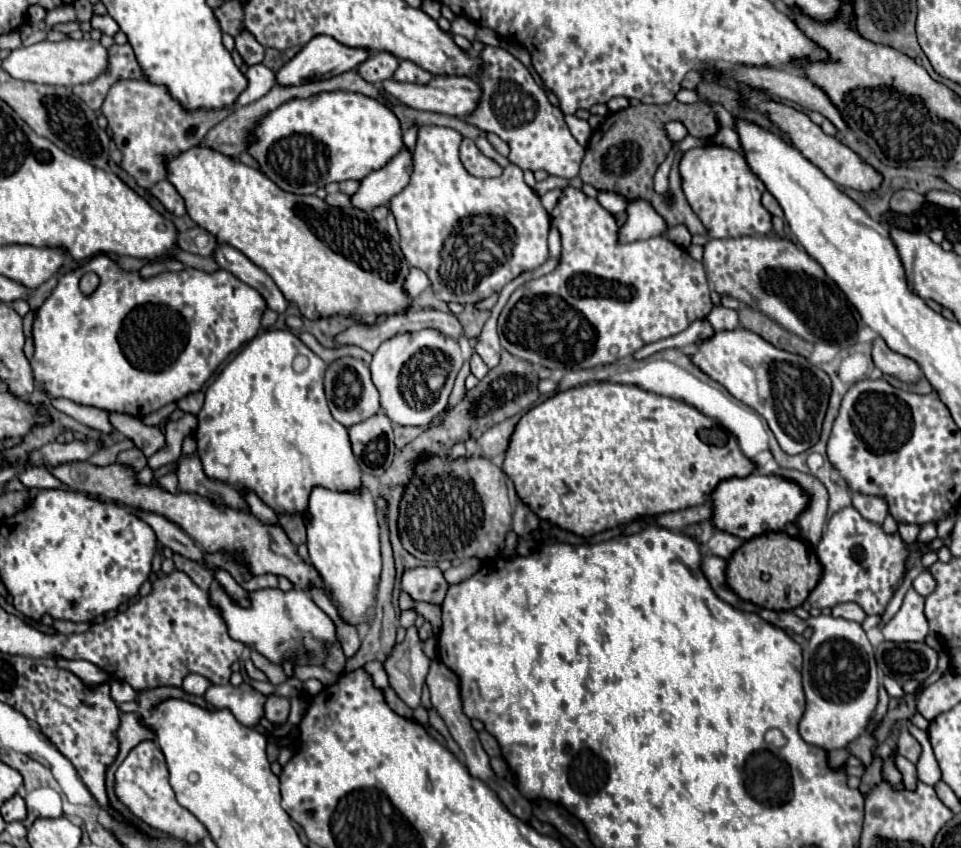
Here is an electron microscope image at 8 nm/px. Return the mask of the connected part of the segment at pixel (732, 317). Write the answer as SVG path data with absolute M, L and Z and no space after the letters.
M713 305L711 313L707 315L707 321L713 325L713 329L723 331L723 329L737 329L739 321L737 321L737 313L733 309L727 309L723 305Z

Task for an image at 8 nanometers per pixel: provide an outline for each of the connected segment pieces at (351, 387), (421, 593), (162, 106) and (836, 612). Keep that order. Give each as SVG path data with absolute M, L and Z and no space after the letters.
M351 357L339 359L339 361L335 361L327 367L325 395L327 395L327 401L329 401L331 415L347 429L369 419L369 417L373 417L379 411L379 393L377 393L373 381L371 381L369 367L363 361L357 361L357 359L351 359Z
M415 567L407 569L401 577L401 589L407 591L415 601L427 601L441 605L447 593L447 581L437 567Z
M119 81L119 83L115 83L111 87L101 111L103 111L105 119L109 121L117 149L123 153L121 167L143 189L151 189L157 181L165 179L167 169L163 165L163 155L167 153L167 145L169 145L169 157L179 155L181 151L187 151L189 147L199 145L201 137L205 137L205 133L209 129L213 129L213 125L219 125L225 117L229 117L233 113L233 109L197 109L197 113L189 113L189 109L181 109L181 105L177 105L177 101L173 101L173 97L169 97L169 93L165 93L165 89L161 89L161 85L153 85L149 81Z
M841 603L841 605L835 605L831 609L831 615L833 617L843 617L843 619L849 619L849 621L857 621L857 623L863 623L863 619L867 617L857 603Z

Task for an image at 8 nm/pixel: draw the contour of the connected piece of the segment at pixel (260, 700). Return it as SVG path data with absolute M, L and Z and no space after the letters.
M241 683L239 687L213 685L207 689L205 699L217 709L227 707L235 715L235 719L245 727L255 727L263 717L265 695L261 695L247 683Z

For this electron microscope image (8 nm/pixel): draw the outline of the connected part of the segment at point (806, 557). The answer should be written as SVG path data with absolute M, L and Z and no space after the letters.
M767 533L745 541L727 565L729 587L749 603L773 611L791 611L799 607L823 577L823 565L817 553L801 539L787 533Z

